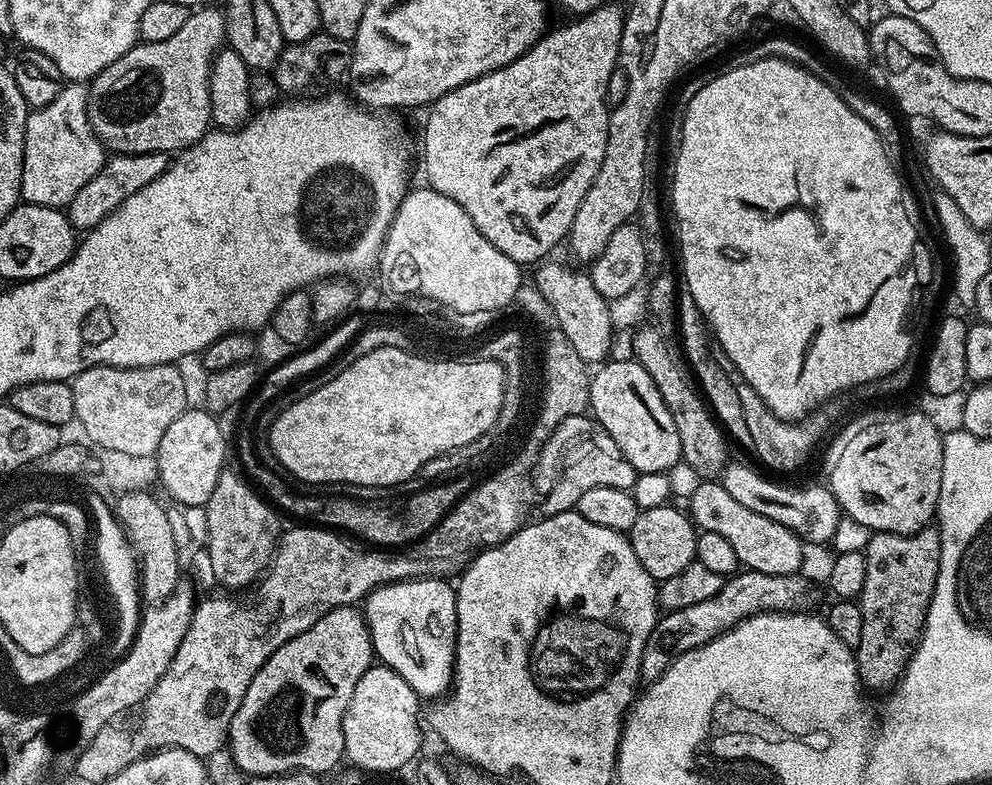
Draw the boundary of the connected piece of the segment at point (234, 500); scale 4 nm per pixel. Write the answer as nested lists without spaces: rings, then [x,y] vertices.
[[[221,472],[218,486],[214,486],[214,494],[210,494],[207,504],[203,505],[208,531],[208,564],[212,567],[213,578],[224,590],[247,589],[259,581],[272,561],[272,553],[276,551],[276,541],[282,531],[280,520],[276,517],[277,509],[237,472]]]

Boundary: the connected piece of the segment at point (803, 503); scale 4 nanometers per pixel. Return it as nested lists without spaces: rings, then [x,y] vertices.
[[[732,463],[723,465],[718,482],[741,506],[747,506],[758,514],[766,514],[766,518],[786,526],[795,536],[799,536],[805,545],[827,545],[831,541],[842,517],[840,504],[834,498],[831,488],[823,483],[812,484],[809,488],[791,488],[788,484],[779,484],[778,481],[771,480],[776,478],[765,474],[759,467],[756,469],[748,464]]]

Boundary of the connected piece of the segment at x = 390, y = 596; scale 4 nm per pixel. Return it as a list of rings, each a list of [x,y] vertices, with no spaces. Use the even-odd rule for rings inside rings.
[[[436,579],[383,584],[362,604],[375,659],[397,672],[421,698],[440,698],[451,689],[456,661],[456,589]]]

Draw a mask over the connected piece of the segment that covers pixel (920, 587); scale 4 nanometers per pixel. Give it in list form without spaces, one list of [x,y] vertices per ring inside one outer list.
[[[929,526],[918,530],[914,534],[890,534],[889,532],[874,532],[868,540],[862,551],[862,559],[865,564],[865,584],[858,597],[858,603],[862,610],[862,638],[858,642],[858,646],[854,649],[856,657],[856,669],[860,675],[861,685],[865,689],[868,688],[888,688],[891,689],[896,681],[904,675],[904,667],[908,664],[908,659],[912,656],[912,651],[916,648],[916,644],[920,640],[920,632],[924,629],[924,619],[928,613],[930,606],[930,598],[936,589],[936,579],[938,578],[938,566],[940,565],[940,530],[939,527]]]

